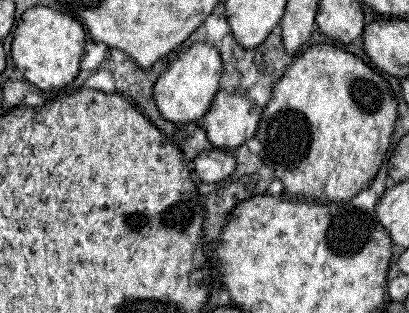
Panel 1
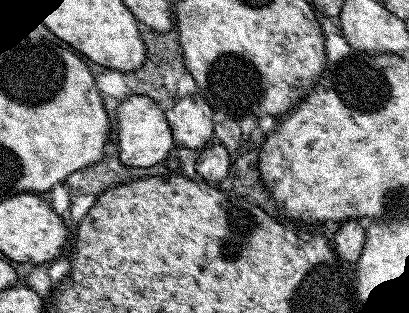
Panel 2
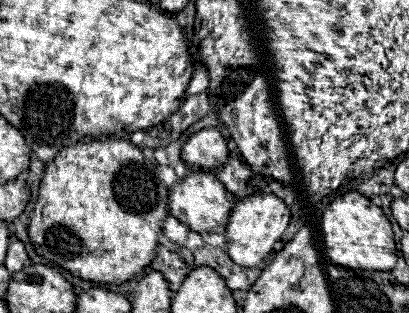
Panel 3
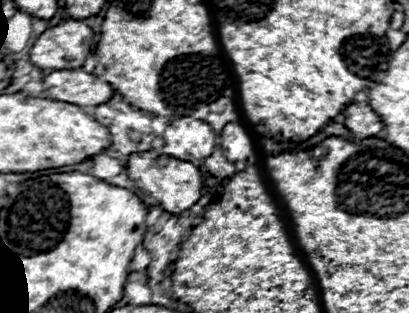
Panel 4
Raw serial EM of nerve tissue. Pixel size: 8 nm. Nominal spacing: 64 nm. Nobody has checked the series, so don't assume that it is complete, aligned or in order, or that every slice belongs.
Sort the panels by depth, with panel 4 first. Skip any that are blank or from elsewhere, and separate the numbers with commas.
4, 2, 1, 3

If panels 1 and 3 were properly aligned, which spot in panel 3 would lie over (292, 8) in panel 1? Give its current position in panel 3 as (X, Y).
(162, 311)

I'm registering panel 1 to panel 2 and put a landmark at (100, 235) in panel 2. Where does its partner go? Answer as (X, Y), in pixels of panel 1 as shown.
(84, 115)

